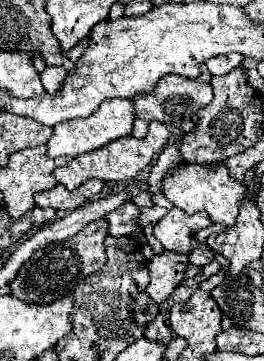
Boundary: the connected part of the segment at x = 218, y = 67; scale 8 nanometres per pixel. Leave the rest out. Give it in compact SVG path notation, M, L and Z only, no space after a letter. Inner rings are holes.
M229 54L229 56L209 58L209 60L205 62L205 66L209 68L209 72L211 72L213 76L223 76L223 74L235 70L241 62L243 62L243 56L241 56L241 54Z

